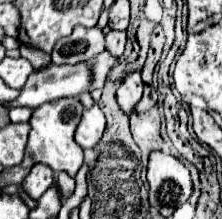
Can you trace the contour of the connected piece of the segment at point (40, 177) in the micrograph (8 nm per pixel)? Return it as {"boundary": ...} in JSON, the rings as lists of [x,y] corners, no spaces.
{"boundary":[[[34,164],[22,188],[32,200],[38,200],[50,188],[52,182],[54,182],[54,170],[50,170],[50,166],[44,166],[44,164]]]}

